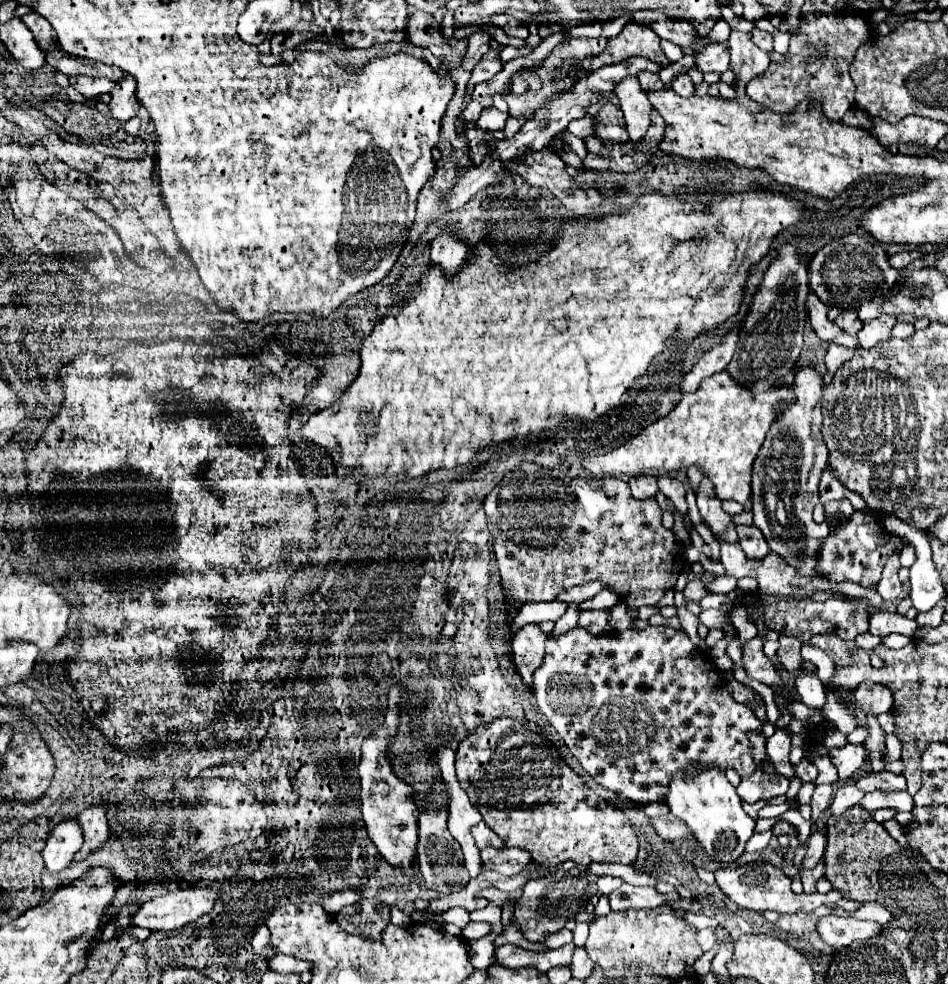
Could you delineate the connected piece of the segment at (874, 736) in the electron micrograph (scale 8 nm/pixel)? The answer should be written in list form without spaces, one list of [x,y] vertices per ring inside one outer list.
[[[867,715],[867,717],[865,717],[865,723],[867,723],[867,729],[869,729],[869,737],[865,739],[863,747],[865,747],[867,759],[871,761],[873,771],[881,771],[881,769],[885,767],[885,761],[883,761],[885,731],[883,731],[881,725],[877,723],[877,717],[875,717],[875,715]]]

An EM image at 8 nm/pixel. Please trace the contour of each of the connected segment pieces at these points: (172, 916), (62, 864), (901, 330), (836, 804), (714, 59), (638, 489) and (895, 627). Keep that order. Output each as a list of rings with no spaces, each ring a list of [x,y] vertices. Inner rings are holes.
[[[212,888],[177,889],[143,903],[133,923],[149,931],[173,931],[209,913],[220,894],[222,890]]]
[[[63,821],[55,825],[55,829],[49,833],[45,841],[45,849],[41,851],[47,869],[49,871],[65,869],[73,861],[73,855],[79,851],[81,843],[83,835],[77,821]]]
[[[897,323],[891,329],[891,337],[893,339],[909,339],[913,333],[915,333],[915,327],[911,323]]]
[[[847,781],[847,783],[843,783],[837,791],[835,791],[835,795],[833,795],[833,801],[831,801],[831,815],[843,815],[851,805],[855,805],[855,803],[859,803],[861,799],[863,799],[863,795],[865,795],[865,791],[861,791],[859,787],[857,787],[857,781]]]
[[[711,43],[699,55],[695,63],[703,73],[717,71],[725,73],[729,69],[729,47],[727,43]]]
[[[635,475],[629,479],[629,487],[637,499],[647,499],[659,491],[653,475]]]
[[[877,611],[871,615],[871,621],[869,621],[869,631],[881,639],[895,631],[915,631],[915,629],[917,629],[917,621],[911,621],[899,613]]]

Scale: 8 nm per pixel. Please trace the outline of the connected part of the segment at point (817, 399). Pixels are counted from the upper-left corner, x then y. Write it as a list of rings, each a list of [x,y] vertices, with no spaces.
[[[803,367],[795,373],[791,387],[795,389],[797,401],[783,407],[783,415],[771,425],[771,431],[765,437],[765,443],[753,465],[751,501],[755,527],[765,535],[769,549],[781,555],[785,563],[793,563],[801,575],[817,577],[817,571],[813,571],[817,565],[815,543],[805,543],[801,539],[809,539],[809,535],[815,537],[813,531],[819,527],[813,521],[813,509],[819,503],[819,479],[829,461],[829,451],[821,435],[823,379],[815,369]]]

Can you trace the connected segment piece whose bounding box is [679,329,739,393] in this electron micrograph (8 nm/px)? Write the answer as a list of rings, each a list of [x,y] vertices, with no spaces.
[[[733,329],[719,345],[715,345],[707,353],[703,353],[701,359],[693,365],[693,369],[683,377],[679,391],[681,393],[693,393],[693,391],[697,391],[697,387],[701,385],[703,379],[711,377],[713,373],[723,371],[735,353],[737,341],[739,341],[739,335],[737,335],[737,329]]]

